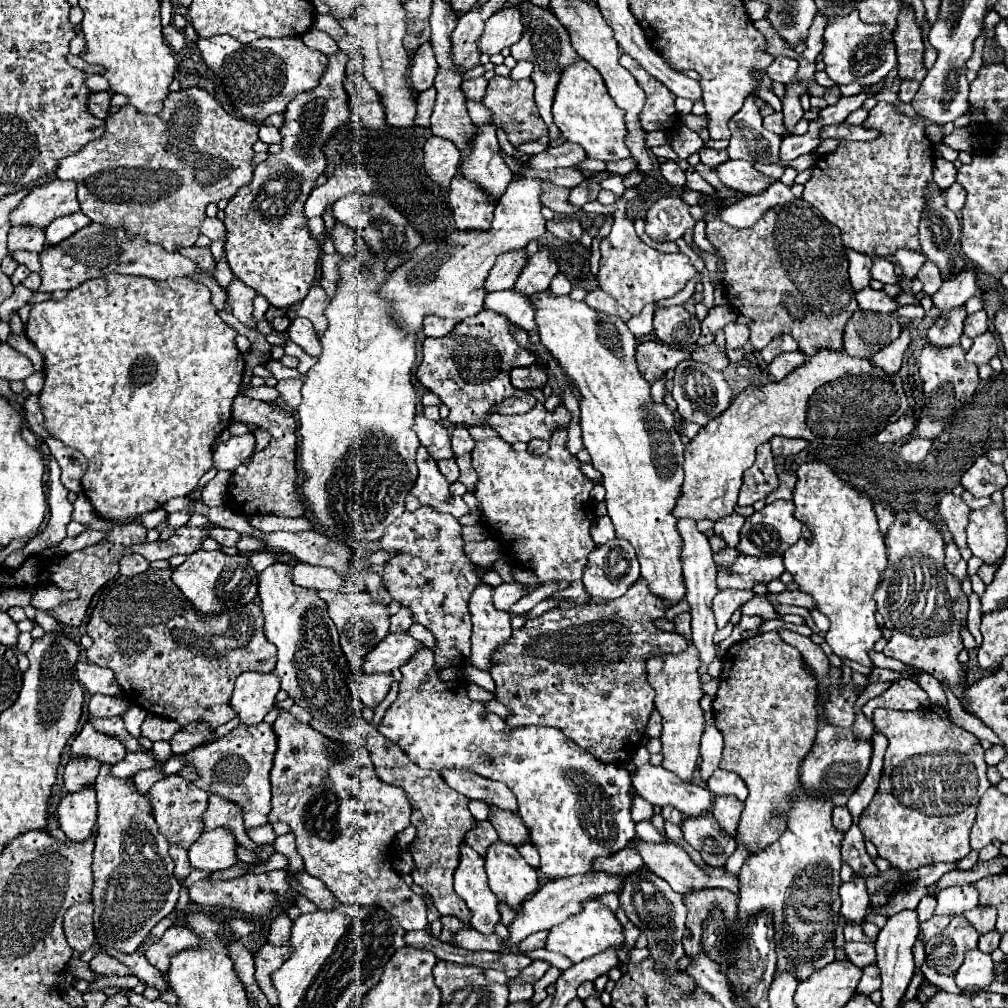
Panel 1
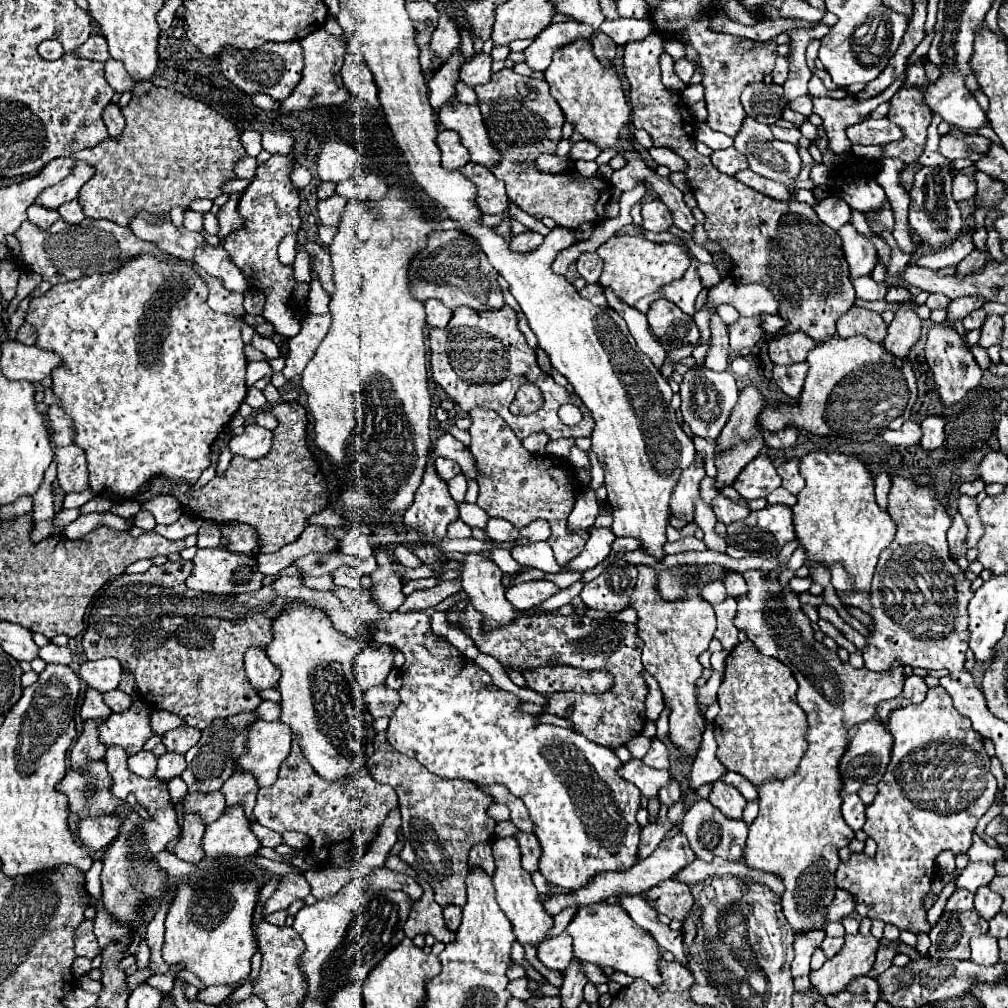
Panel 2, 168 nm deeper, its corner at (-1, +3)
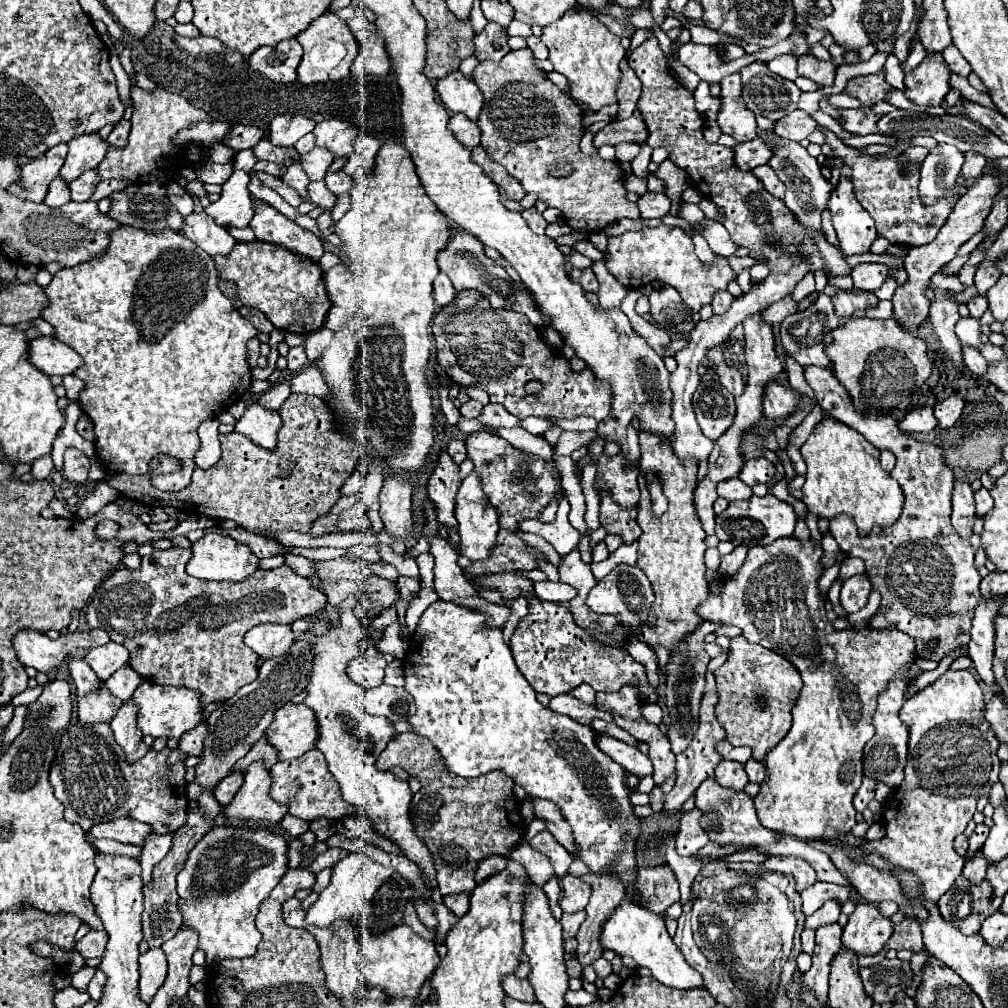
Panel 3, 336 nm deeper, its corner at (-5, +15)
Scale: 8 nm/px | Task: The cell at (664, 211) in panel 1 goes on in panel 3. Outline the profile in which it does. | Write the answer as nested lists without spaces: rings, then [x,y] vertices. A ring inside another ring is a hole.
[[[647,191],[645,195],[639,197],[637,201],[639,209],[641,209],[641,217],[643,219],[653,219],[653,217],[663,217],[669,213],[671,207],[671,199],[665,193],[651,193]]]

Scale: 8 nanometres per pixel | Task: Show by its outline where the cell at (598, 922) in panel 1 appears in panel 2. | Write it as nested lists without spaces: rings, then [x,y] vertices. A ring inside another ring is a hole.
[[[605,901],[585,905],[565,931],[573,937],[573,953],[577,959],[595,963],[597,967],[613,967],[615,971],[627,973],[635,979],[645,979],[655,989],[663,985],[663,977],[659,973],[661,951],[657,941],[645,929],[639,929],[639,925],[623,913],[623,907],[609,905]]]

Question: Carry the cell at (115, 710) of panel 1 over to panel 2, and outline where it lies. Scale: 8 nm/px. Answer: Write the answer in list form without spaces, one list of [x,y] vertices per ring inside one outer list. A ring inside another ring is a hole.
[[[113,689],[113,691],[103,693],[103,699],[105,699],[105,703],[111,707],[111,711],[115,711],[115,713],[129,709],[129,707],[131,707],[131,703],[133,703],[133,701],[131,701],[131,697],[129,697],[127,693],[119,691],[119,689]]]

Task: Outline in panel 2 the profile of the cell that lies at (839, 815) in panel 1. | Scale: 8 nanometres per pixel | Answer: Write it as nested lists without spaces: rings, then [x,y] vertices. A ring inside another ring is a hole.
[[[845,795],[843,799],[843,817],[853,831],[859,831],[865,823],[865,803],[859,795]]]

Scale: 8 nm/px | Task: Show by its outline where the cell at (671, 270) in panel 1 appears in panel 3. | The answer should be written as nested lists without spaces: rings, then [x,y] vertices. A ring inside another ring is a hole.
[[[645,227],[641,231],[627,231],[619,237],[607,237],[607,241],[605,265],[621,285],[627,289],[639,289],[647,283],[663,281],[681,293],[681,299],[691,307],[691,311],[699,311],[701,305],[711,303],[711,297],[717,289],[727,289],[727,283],[737,279],[725,257],[723,265],[705,267],[695,257],[693,241],[681,227]]]

